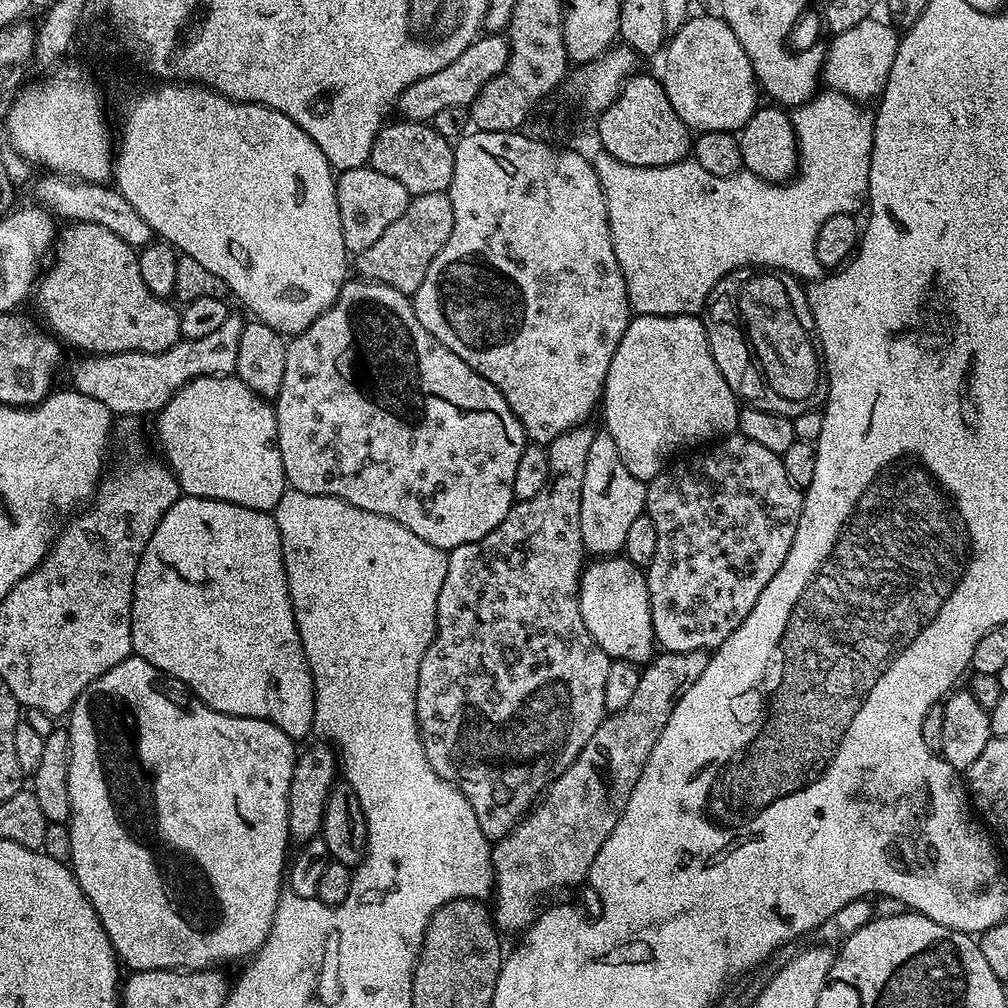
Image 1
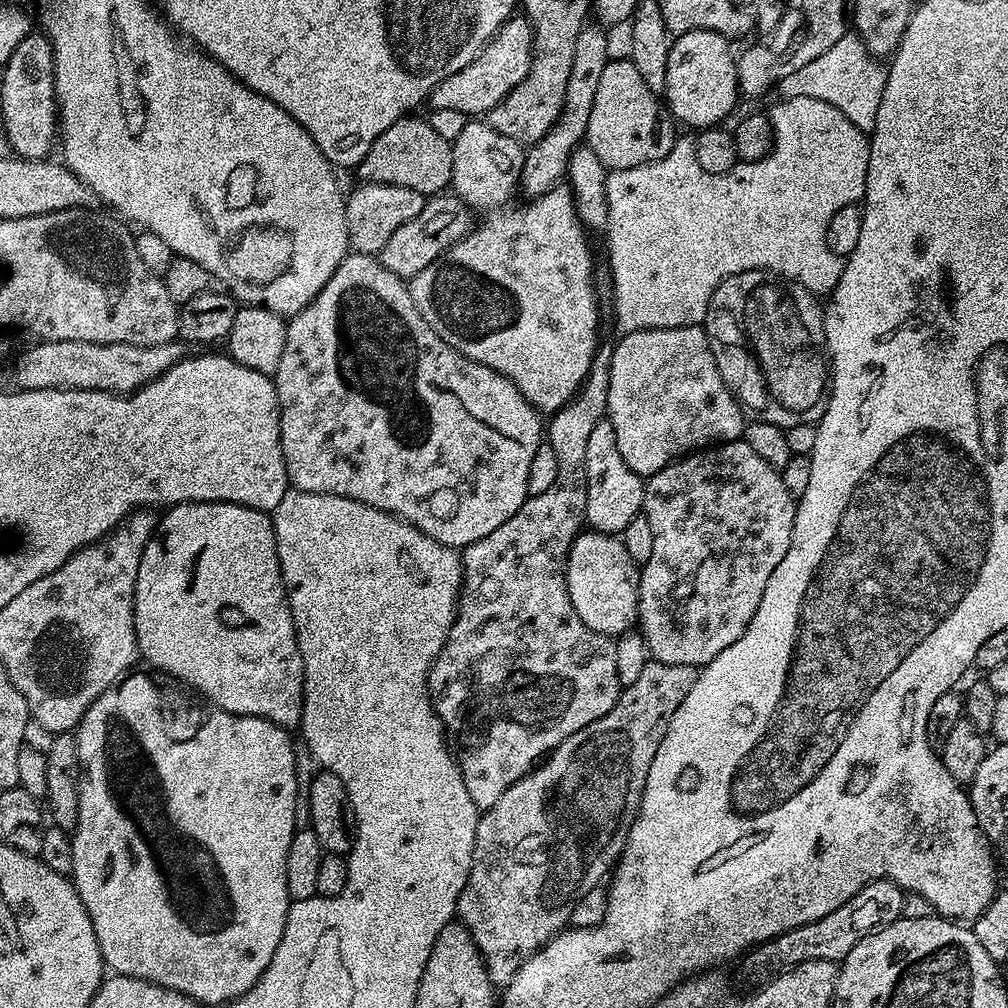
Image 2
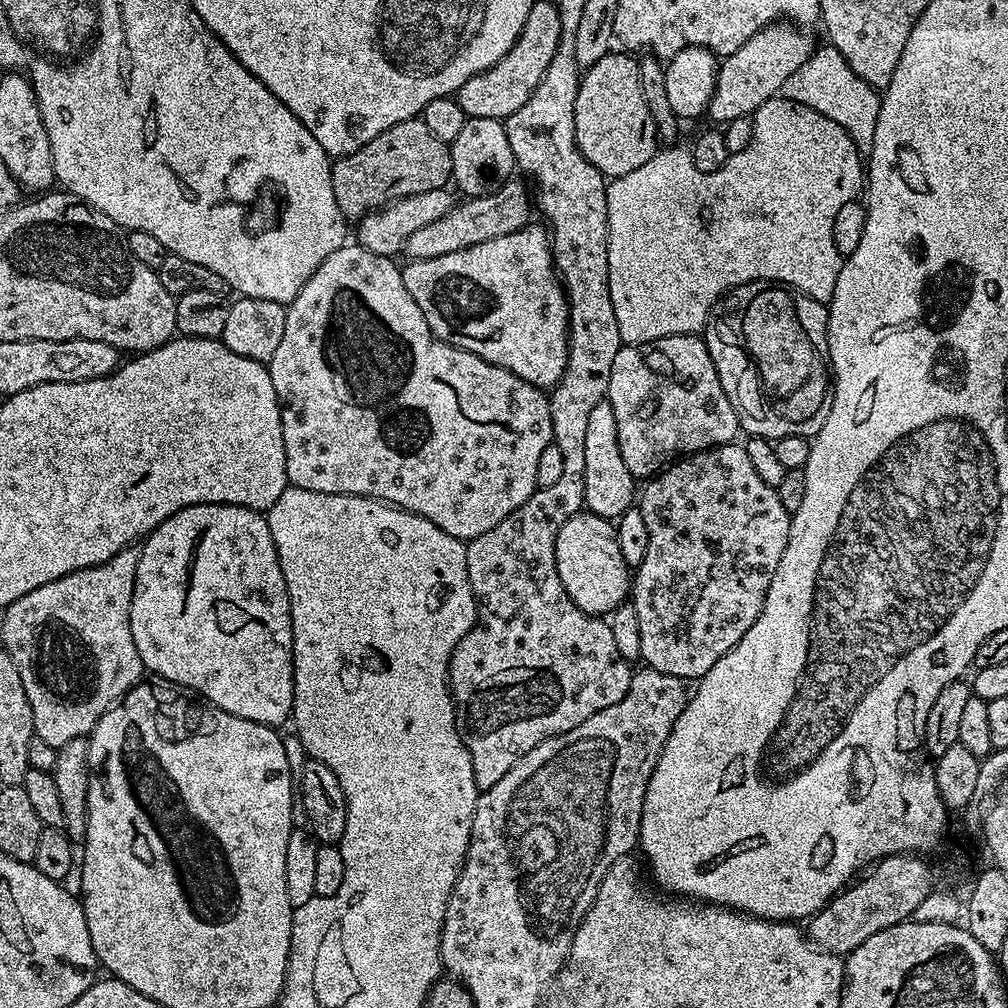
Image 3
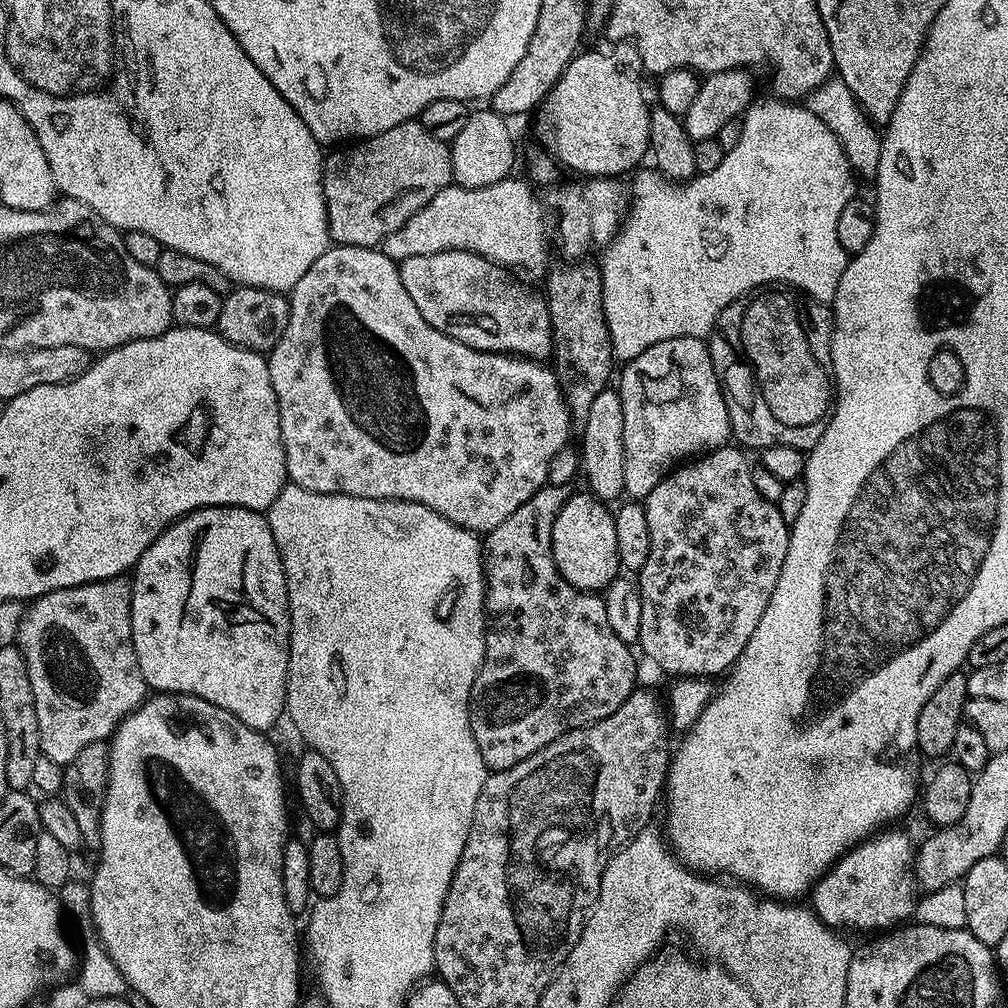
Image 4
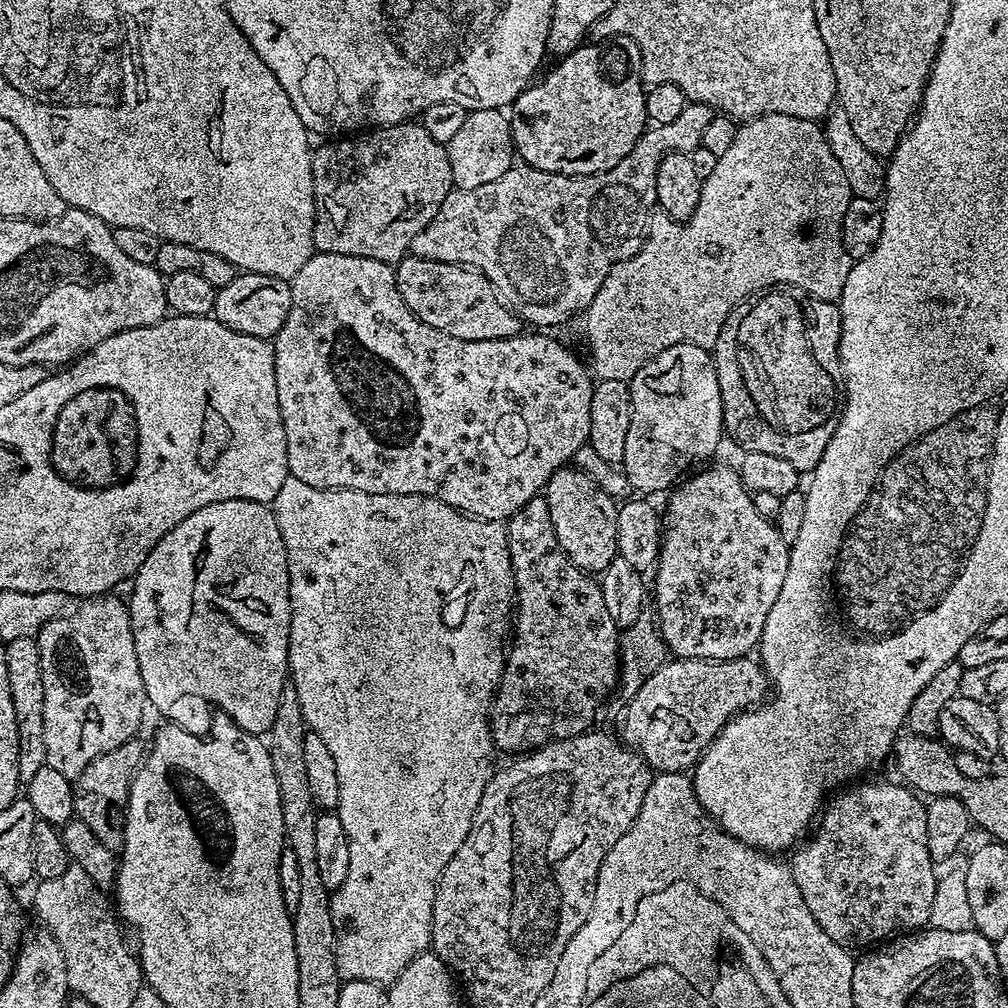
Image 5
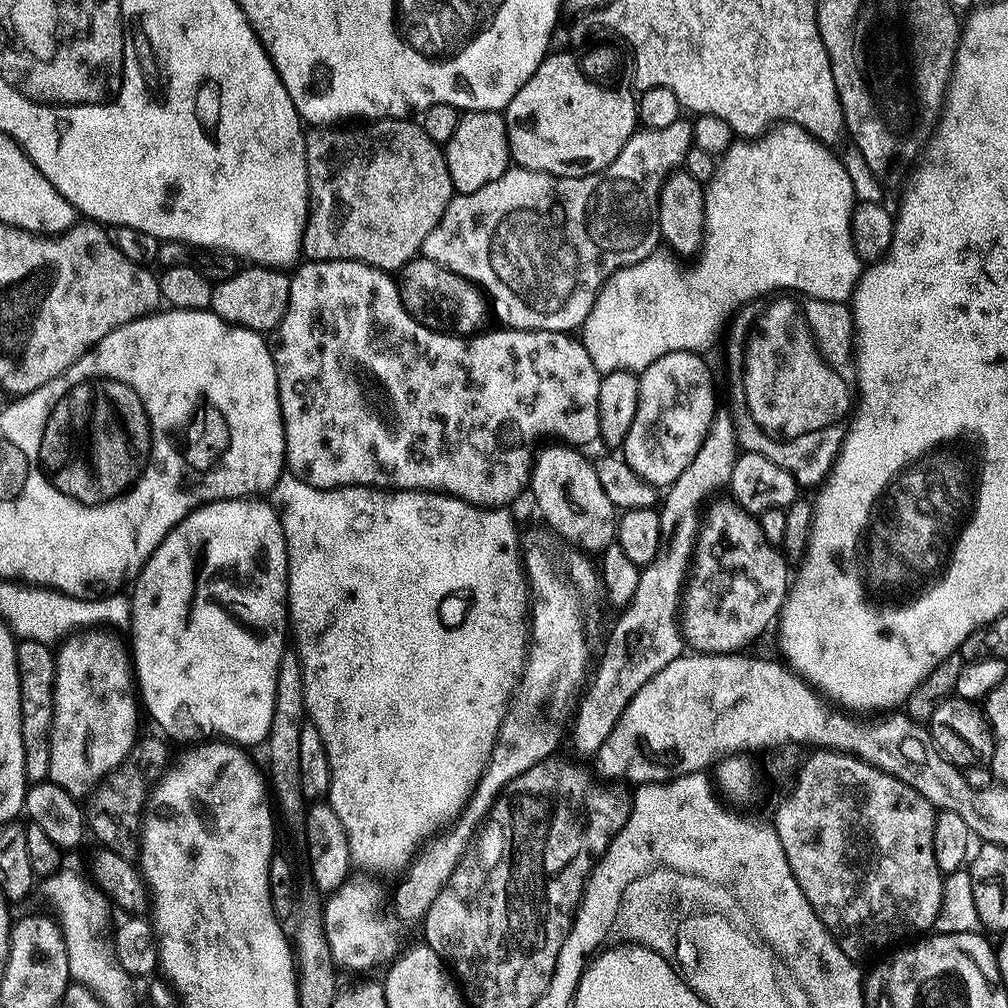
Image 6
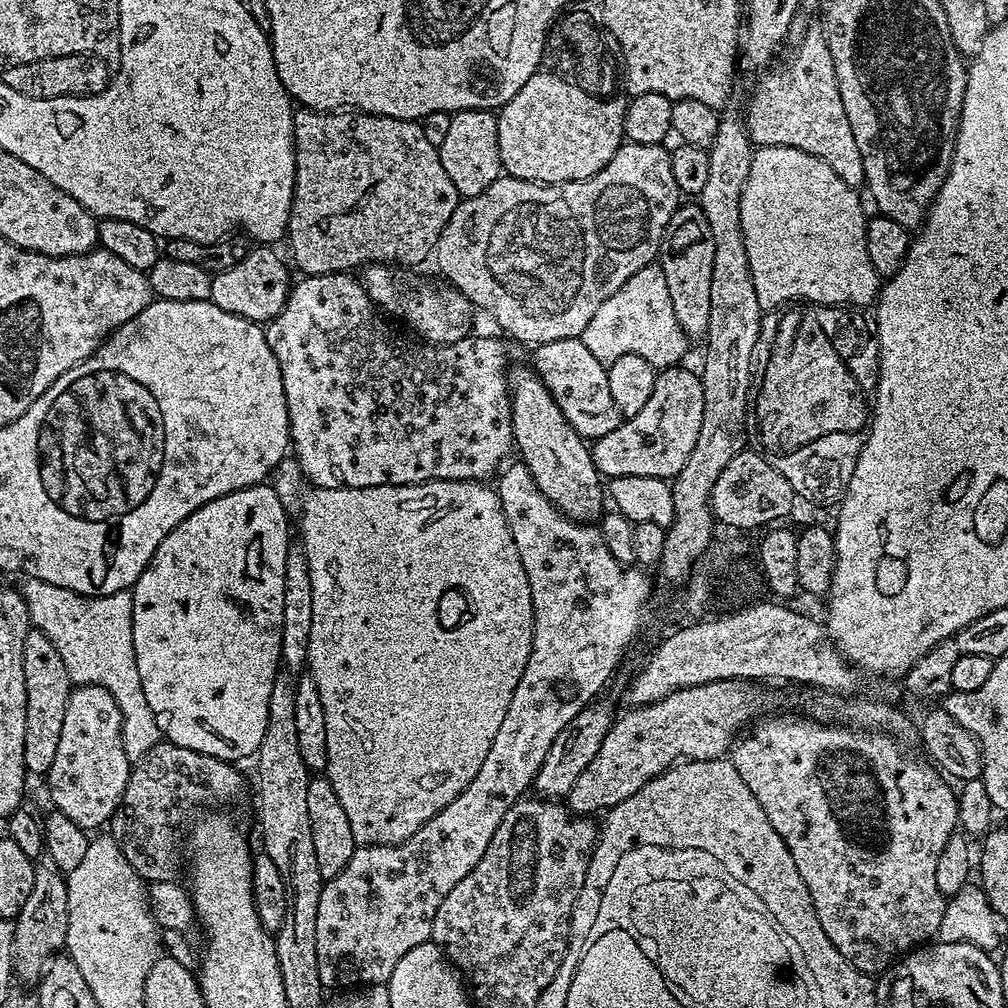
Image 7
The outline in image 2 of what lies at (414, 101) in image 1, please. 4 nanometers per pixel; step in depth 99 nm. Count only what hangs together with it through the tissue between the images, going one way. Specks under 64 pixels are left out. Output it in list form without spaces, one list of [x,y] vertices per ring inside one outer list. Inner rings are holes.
[[[522,14],[510,16],[473,62],[450,74],[450,78],[444,79],[434,88],[428,99],[429,105],[436,109],[461,111],[469,116],[487,115],[529,73],[532,50],[532,24]]]

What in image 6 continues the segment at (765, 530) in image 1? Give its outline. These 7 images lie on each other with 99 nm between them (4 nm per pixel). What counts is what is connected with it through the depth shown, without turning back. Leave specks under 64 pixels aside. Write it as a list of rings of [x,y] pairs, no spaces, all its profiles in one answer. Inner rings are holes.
[[[713,503],[707,511],[696,550],[686,593],[682,598],[682,636],[687,647],[702,654],[734,654],[756,639],[779,617],[788,598],[790,574],[789,561],[762,534],[760,521],[735,503]]]

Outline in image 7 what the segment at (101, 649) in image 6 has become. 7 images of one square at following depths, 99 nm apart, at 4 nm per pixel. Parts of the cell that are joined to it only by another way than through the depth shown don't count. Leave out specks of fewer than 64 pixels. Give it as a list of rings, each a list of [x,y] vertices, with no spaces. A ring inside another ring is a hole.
[[[82,684],[73,687],[68,695],[66,719],[62,721],[62,735],[58,737],[58,751],[54,754],[54,766],[50,766],[46,783],[52,795],[55,811],[78,825],[80,829],[92,830],[99,824],[107,825],[116,808],[120,804],[122,794],[126,790],[126,782],[130,771],[130,761],[122,736],[122,714],[118,710],[118,702],[101,684]]]

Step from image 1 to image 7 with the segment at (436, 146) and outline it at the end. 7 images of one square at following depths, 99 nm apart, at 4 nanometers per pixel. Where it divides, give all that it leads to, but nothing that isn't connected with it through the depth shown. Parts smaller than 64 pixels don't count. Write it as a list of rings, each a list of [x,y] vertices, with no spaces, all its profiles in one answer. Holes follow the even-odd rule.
[[[301,107],[293,115],[296,127],[296,181],[292,195],[292,208],[288,212],[288,231],[286,244],[292,247],[291,263],[301,268],[304,276],[317,276],[330,272],[348,272],[361,266],[387,264],[389,266],[407,266],[420,264],[431,257],[436,250],[436,243],[446,230],[446,222],[450,222],[450,214],[459,206],[462,199],[460,191],[450,182],[450,174],[442,167],[440,150],[430,146],[426,134],[422,134],[422,126],[414,120],[399,120],[389,116],[373,116],[359,110],[337,110],[334,112],[313,112],[311,108]]]

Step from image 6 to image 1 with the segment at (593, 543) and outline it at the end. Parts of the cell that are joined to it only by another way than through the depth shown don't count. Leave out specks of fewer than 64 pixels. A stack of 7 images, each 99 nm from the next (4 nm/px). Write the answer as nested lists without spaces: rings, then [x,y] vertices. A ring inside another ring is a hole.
[[[627,556],[596,558],[585,567],[580,578],[580,609],[586,630],[590,630],[594,642],[602,646],[609,658],[637,666],[647,665],[652,659],[657,643],[652,629],[648,577],[645,569],[630,562]]]

